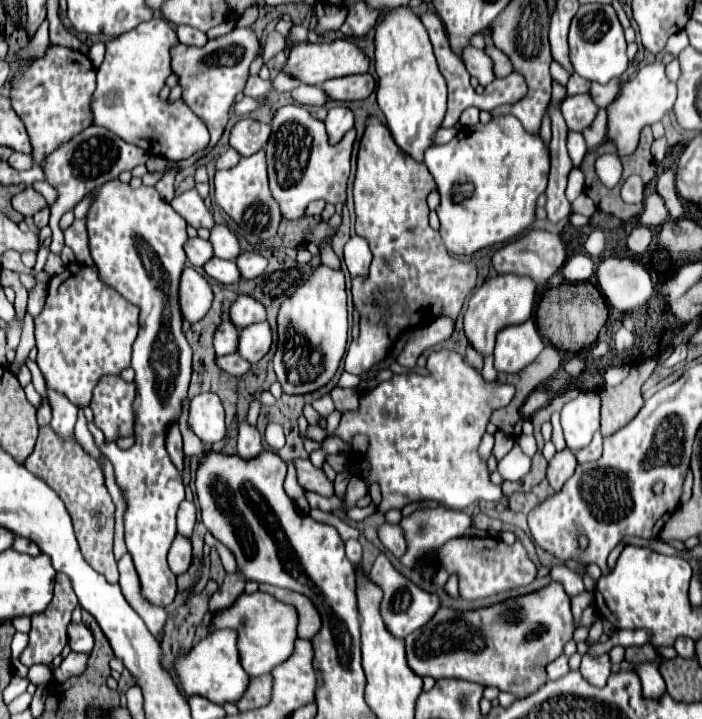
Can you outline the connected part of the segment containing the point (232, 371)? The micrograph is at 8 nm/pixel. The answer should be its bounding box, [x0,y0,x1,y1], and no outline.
[215,353,249,375]

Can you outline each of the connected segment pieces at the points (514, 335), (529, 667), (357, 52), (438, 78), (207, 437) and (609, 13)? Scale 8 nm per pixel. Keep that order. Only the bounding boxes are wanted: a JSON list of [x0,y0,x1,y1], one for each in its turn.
[[495,319,543,373],[405,581,573,699],[281,39,369,85],[375,7,447,161],[189,393,225,445],[569,5,629,83]]

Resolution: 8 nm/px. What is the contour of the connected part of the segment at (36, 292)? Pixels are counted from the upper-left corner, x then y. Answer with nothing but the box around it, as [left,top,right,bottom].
[27,283,47,317]

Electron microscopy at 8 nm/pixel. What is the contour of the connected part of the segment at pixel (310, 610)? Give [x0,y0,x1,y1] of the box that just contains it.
[259,585,321,639]

